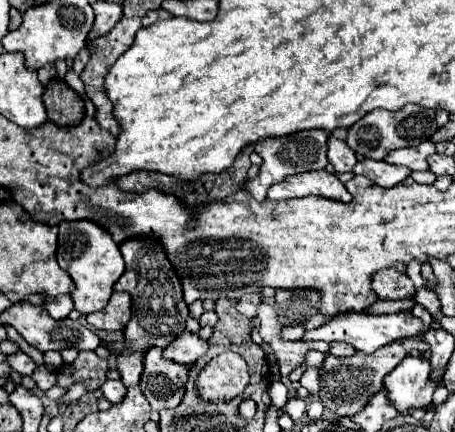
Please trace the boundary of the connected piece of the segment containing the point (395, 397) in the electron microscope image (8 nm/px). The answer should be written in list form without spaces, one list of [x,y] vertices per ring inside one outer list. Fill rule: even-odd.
[[[407,356],[389,376],[385,376],[383,388],[397,412],[409,414],[413,408],[429,406],[437,386],[429,382],[429,362],[417,356]]]

